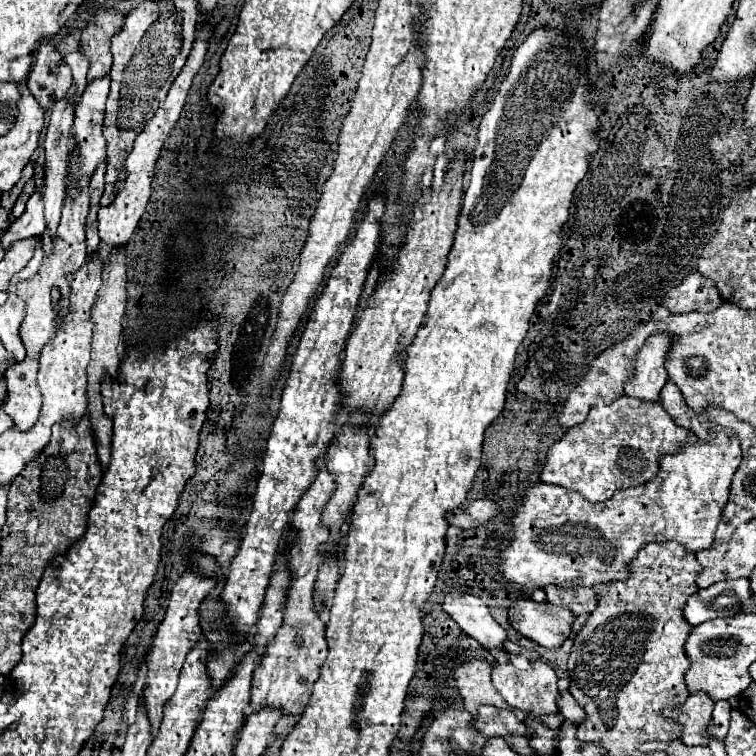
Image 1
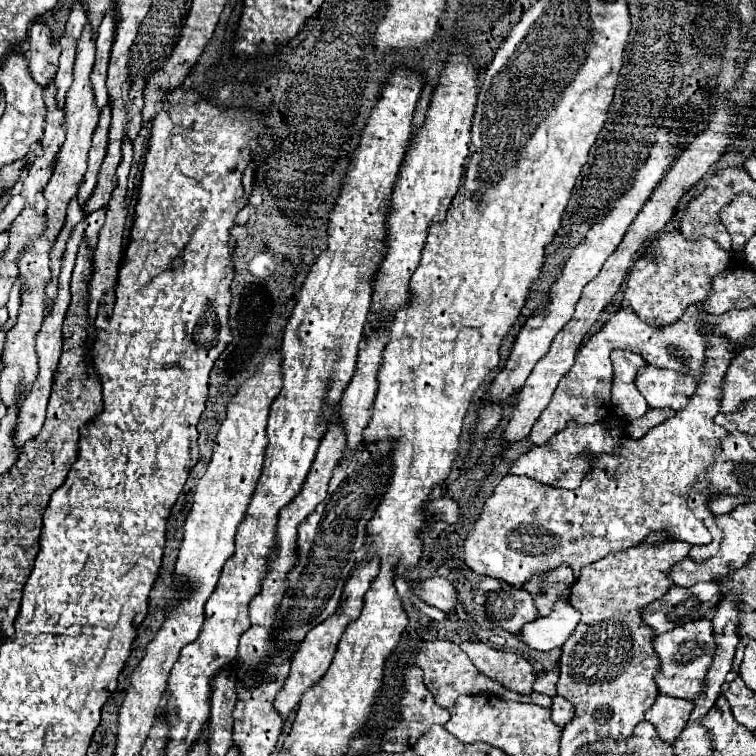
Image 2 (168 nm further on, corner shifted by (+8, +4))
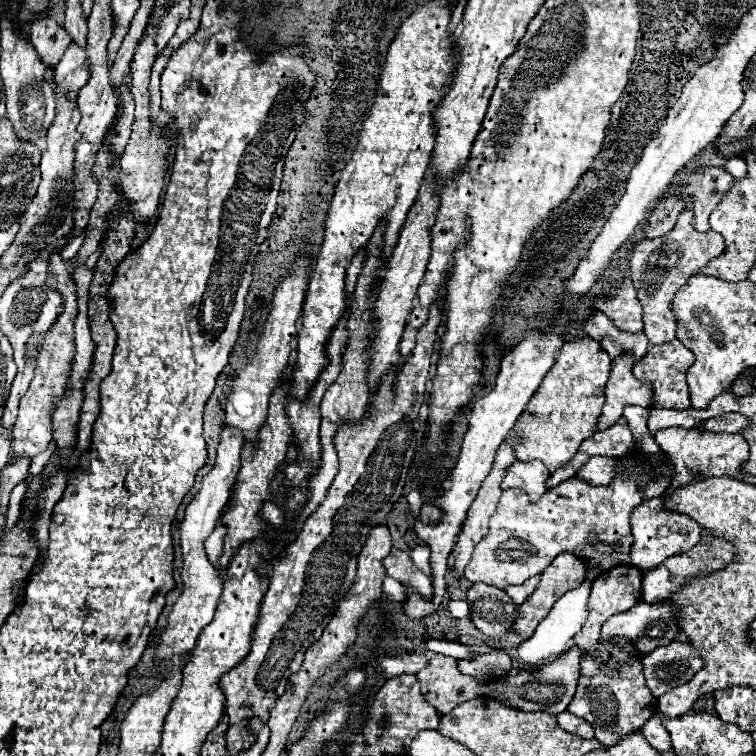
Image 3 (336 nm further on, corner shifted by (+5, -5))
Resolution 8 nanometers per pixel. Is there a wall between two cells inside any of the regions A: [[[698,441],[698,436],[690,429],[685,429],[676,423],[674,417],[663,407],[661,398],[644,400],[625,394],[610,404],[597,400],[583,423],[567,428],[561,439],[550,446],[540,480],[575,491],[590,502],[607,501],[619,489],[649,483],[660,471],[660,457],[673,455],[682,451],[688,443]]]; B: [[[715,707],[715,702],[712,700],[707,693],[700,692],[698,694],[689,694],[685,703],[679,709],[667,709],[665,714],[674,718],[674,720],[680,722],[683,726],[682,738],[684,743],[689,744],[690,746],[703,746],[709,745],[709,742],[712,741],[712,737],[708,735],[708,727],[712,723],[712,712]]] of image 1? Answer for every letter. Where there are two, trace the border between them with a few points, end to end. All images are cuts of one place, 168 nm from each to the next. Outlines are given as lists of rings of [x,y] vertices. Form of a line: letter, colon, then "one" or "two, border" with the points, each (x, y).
A: one
B: one

